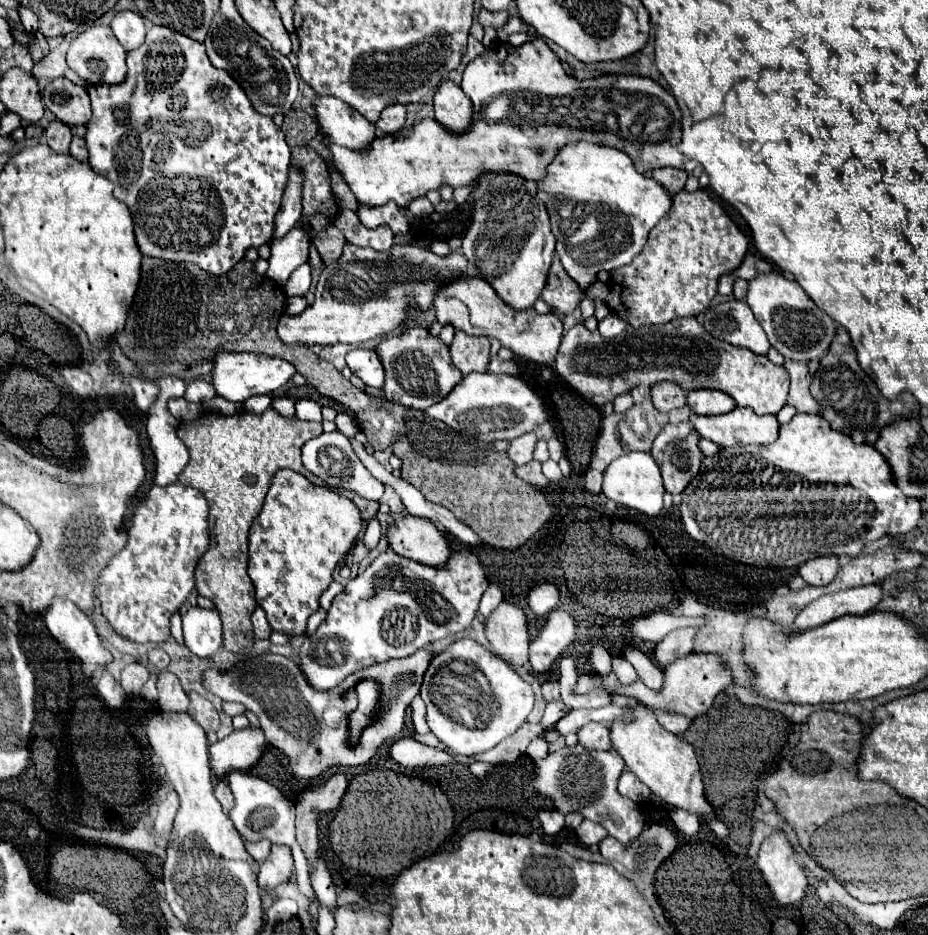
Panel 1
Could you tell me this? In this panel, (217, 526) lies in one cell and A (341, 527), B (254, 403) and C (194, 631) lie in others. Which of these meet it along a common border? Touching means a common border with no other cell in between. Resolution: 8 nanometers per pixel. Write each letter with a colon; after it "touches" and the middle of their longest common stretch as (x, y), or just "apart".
A: touches (256, 517)
B: touches (256, 413)
C: touches (220, 615)

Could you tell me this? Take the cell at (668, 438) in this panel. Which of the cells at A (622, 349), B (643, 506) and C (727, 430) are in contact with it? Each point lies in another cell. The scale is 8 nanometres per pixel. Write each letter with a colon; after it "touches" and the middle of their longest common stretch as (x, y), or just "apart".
A: apart
B: touches (659, 470)
C: touches (694, 428)

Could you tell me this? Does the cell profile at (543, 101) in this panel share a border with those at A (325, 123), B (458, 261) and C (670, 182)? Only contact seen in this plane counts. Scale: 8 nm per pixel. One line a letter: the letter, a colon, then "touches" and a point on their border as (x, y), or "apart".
A: touches (353, 150)
B: apart
C: touches (672, 167)

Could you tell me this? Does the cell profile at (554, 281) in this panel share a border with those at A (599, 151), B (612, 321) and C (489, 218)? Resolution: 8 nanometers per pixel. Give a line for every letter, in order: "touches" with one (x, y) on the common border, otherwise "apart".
A: touches (568, 273)
B: apart
C: touches (547, 275)

